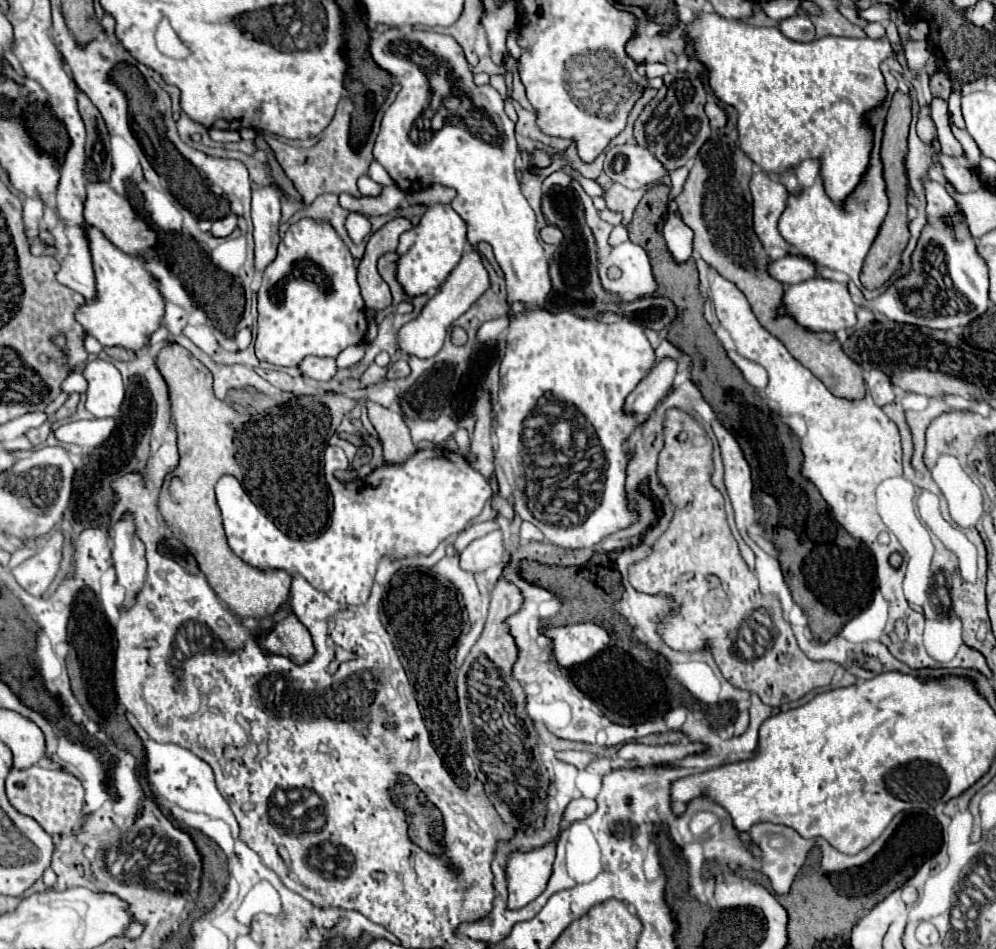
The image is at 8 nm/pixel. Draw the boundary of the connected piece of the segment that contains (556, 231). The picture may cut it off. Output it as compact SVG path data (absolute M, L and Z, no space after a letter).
M546 226L546 228L542 228L540 230L540 236L542 236L542 240L544 242L548 242L548 244L560 244L562 242L562 238L564 238L564 234L562 234L562 230L558 228L558 226Z

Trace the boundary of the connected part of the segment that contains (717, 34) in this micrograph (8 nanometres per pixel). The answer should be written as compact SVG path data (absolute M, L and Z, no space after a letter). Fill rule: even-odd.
M698 12L696 18L688 24L684 24L684 40L686 40L686 54L692 60L698 60L708 74L708 84L714 92L714 96L736 108L738 114L738 136L740 136L740 148L742 148L742 140L744 140L744 154L758 164L764 172L770 174L780 174L790 166L796 166L800 160L804 158L816 158L820 162L820 174L826 182L826 192L830 194L830 198L834 198L834 202L842 202L842 198L846 198L846 194L850 194L850 190L854 190L854 186L858 184L858 178L862 178L862 170L866 170L868 166L868 156L870 156L870 148L872 148L872 130L864 124L864 112L878 106L884 98L886 98L886 88L884 88L884 78L880 76L880 64L894 56L896 52L892 50L892 44L888 42L888 38L838 38L838 36L826 36L820 40L812 40L812 42L796 42L786 38L780 28L776 26L750 26L746 20L728 20L718 16L716 12Z

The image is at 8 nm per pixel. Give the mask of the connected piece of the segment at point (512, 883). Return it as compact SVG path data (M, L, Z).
M556 840L528 852L512 852L504 868L508 880L508 910L520 910L536 900L548 886L556 858Z

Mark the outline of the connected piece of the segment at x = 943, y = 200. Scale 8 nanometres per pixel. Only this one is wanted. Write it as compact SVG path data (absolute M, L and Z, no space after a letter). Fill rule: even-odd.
M926 178L924 192L926 192L926 212L932 218L938 218L938 214L946 214L946 210L954 206L954 198L946 192L946 188L940 182Z

